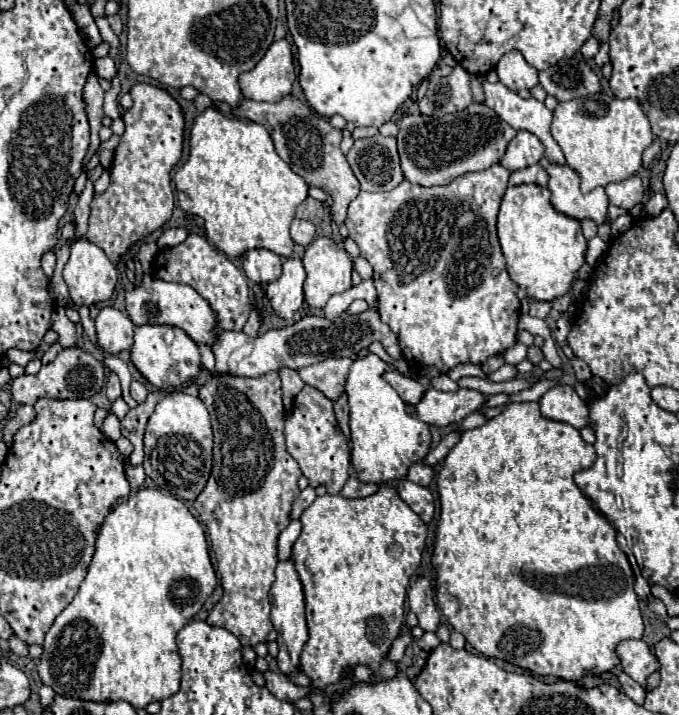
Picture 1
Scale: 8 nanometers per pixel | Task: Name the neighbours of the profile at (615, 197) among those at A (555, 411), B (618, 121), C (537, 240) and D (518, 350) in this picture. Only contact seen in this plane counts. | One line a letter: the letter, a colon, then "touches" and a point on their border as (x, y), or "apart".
A: apart
B: touches (621, 180)
C: apart
D: apart

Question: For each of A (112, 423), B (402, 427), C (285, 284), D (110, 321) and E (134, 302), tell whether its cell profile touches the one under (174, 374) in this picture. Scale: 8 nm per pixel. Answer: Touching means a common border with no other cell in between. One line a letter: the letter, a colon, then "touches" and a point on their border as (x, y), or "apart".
A: apart
B: apart
C: apart
D: touches (133, 339)
E: touches (170, 325)

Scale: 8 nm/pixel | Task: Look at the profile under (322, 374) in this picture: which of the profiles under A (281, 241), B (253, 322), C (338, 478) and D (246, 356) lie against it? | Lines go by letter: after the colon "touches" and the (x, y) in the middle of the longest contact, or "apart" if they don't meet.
A: apart
B: apart
C: touches (319, 392)
D: touches (315, 363)

